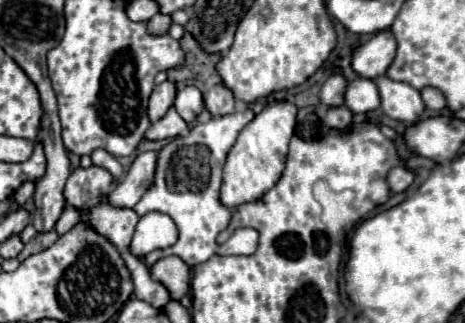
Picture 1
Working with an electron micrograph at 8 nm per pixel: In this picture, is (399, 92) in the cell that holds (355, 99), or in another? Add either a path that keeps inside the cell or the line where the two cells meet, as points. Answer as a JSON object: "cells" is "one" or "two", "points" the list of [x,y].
{"cells":"two","points":[[375,80],[377,85],[377,92],[379,92],[381,99],[381,105],[379,109]]}

